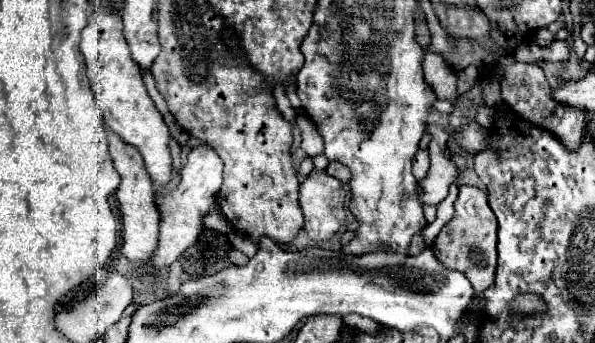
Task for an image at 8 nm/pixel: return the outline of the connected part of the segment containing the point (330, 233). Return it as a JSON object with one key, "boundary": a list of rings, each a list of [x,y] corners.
{"boundary":[[[312,171],[300,185],[300,207],[306,217],[304,229],[312,241],[332,239],[346,223],[346,195],[348,187],[342,181],[330,177],[326,171]]]}

